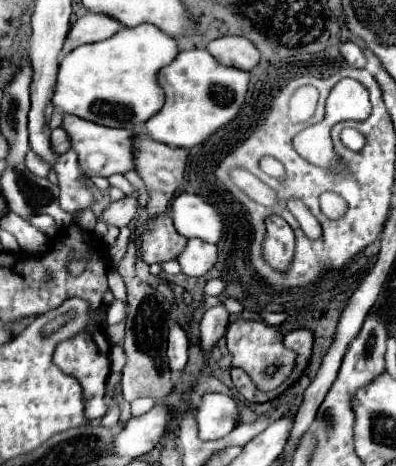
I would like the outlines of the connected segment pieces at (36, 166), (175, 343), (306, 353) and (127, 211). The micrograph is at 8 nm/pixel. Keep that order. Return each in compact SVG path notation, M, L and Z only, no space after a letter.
M30 150L25 158L25 167L38 177L47 177L50 171L50 166L36 153Z
M173 323L169 327L169 347L167 347L167 357L169 357L169 367L173 371L181 371L187 363L187 347L189 347L189 339L187 333Z
M295 329L285 337L285 345L297 353L297 375L303 373L305 363L313 355L313 333L309 329Z
M135 191L133 195L125 195L121 201L111 203L101 213L101 219L107 225L123 227L123 225L129 225L131 223L131 219L137 215L137 209L139 209L139 191Z

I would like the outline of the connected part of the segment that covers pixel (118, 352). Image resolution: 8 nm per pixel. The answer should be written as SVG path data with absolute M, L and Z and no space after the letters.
M114 345L110 351L111 371L121 371L126 364L125 352L122 346Z

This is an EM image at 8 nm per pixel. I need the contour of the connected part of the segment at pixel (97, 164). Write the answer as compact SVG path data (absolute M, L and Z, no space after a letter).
M63 113L61 129L69 135L71 149L79 155L79 169L83 171L85 177L93 177L93 175L109 177L113 173L125 173L133 169L133 149L131 149L133 133L131 131L101 127L97 123L89 123L85 119L79 119L67 113Z

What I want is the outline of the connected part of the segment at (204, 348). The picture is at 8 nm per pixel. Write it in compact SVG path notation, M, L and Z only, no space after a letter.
M217 305L217 307L211 307L211 309L205 311L205 315L203 315L201 323L199 323L201 353L203 353L205 361L211 355L217 341L225 335L227 323L229 323L229 313L227 313L227 309L223 305Z

